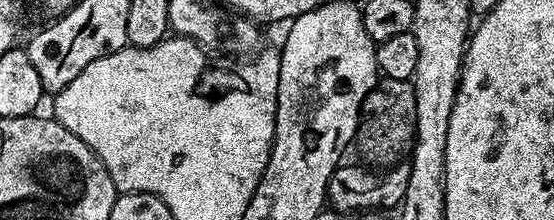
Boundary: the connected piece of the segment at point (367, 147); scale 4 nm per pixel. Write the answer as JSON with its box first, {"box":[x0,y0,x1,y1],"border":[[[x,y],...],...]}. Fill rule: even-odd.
{"box":[353,79,417,166],"border":[[[380,79],[373,91],[363,103],[363,109],[357,114],[357,127],[353,144],[368,160],[371,166],[390,166],[398,164],[411,151],[415,143],[415,127],[417,126],[417,98],[415,86],[411,80]]]}

